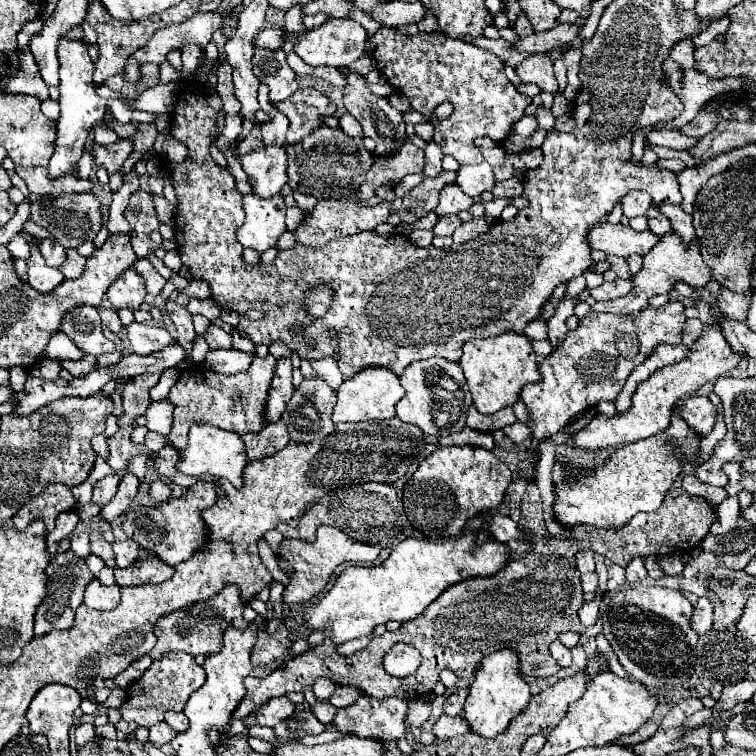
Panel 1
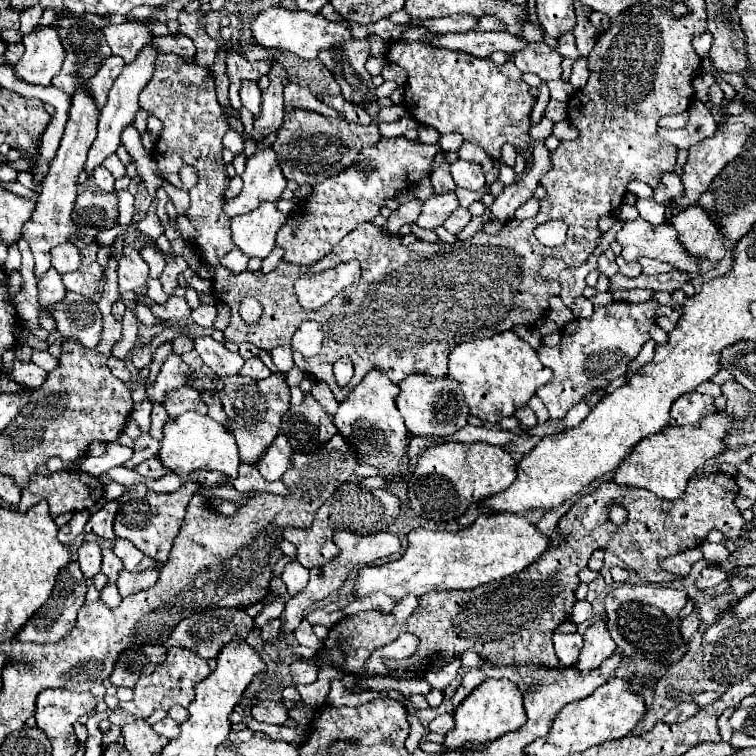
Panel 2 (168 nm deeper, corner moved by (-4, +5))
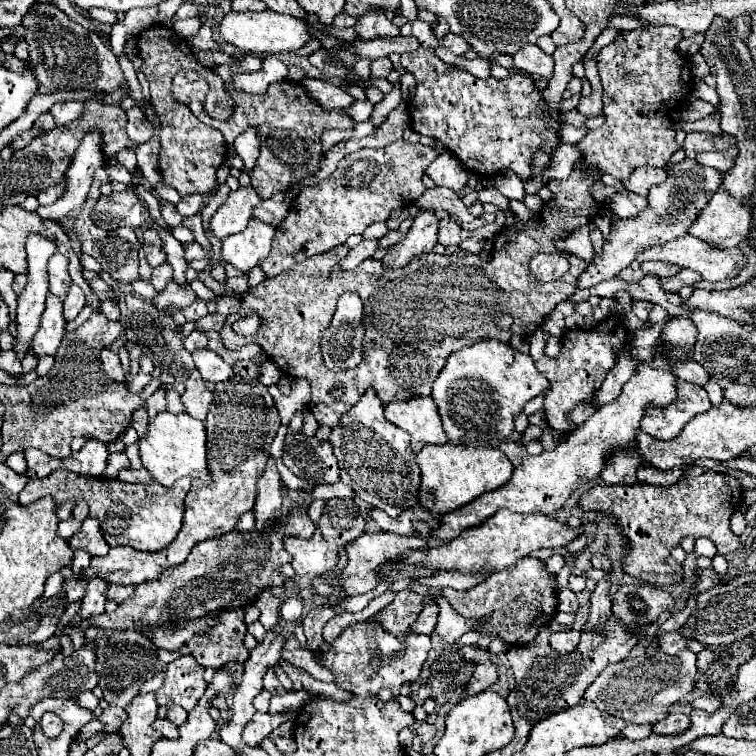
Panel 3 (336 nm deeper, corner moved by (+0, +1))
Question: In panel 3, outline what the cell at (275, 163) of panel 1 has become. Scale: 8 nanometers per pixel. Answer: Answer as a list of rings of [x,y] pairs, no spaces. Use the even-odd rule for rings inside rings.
[[[252,186],[230,192],[226,204],[220,206],[216,214],[210,218],[210,234],[214,234],[218,240],[224,240],[230,234],[242,232],[250,222],[252,208],[260,202],[262,198],[256,194]]]

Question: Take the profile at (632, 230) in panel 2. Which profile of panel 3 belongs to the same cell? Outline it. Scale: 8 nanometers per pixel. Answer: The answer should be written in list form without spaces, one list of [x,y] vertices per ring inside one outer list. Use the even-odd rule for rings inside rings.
[[[690,234],[682,236],[682,238],[676,238],[664,246],[652,246],[644,252],[640,252],[640,256],[636,258],[638,262],[644,262],[644,260],[664,260],[664,262],[672,262],[672,264],[678,264],[682,268],[690,268],[690,270],[696,270],[702,274],[704,280],[710,280],[710,282],[720,282],[720,280],[726,280],[726,278],[734,278],[740,274],[740,270],[746,266],[746,258],[742,254],[740,248],[714,248],[710,244],[706,244],[704,240],[698,240]]]

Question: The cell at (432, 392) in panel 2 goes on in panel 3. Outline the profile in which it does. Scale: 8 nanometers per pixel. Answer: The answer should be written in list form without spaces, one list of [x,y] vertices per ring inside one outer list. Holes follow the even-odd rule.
[[[430,396],[392,402],[384,408],[384,416],[394,426],[412,436],[412,450],[420,452],[426,444],[446,444],[448,436],[442,428],[438,408]]]

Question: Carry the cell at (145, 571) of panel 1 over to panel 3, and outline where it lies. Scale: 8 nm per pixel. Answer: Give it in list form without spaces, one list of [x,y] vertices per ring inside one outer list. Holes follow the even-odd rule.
[[[108,586],[108,590],[106,590],[106,598],[114,600],[118,604],[132,594],[134,594],[134,586]]]

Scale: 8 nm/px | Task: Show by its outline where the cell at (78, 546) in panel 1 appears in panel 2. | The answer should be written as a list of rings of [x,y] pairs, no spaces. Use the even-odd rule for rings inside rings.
[[[82,542],[78,548],[78,564],[86,578],[94,578],[100,572],[100,544],[98,542]]]

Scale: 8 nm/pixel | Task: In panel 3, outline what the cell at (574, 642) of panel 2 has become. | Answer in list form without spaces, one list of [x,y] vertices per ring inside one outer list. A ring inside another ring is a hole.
[[[576,630],[556,632],[550,636],[550,644],[558,652],[572,652],[578,646],[578,640],[580,640],[580,632],[576,632]]]

